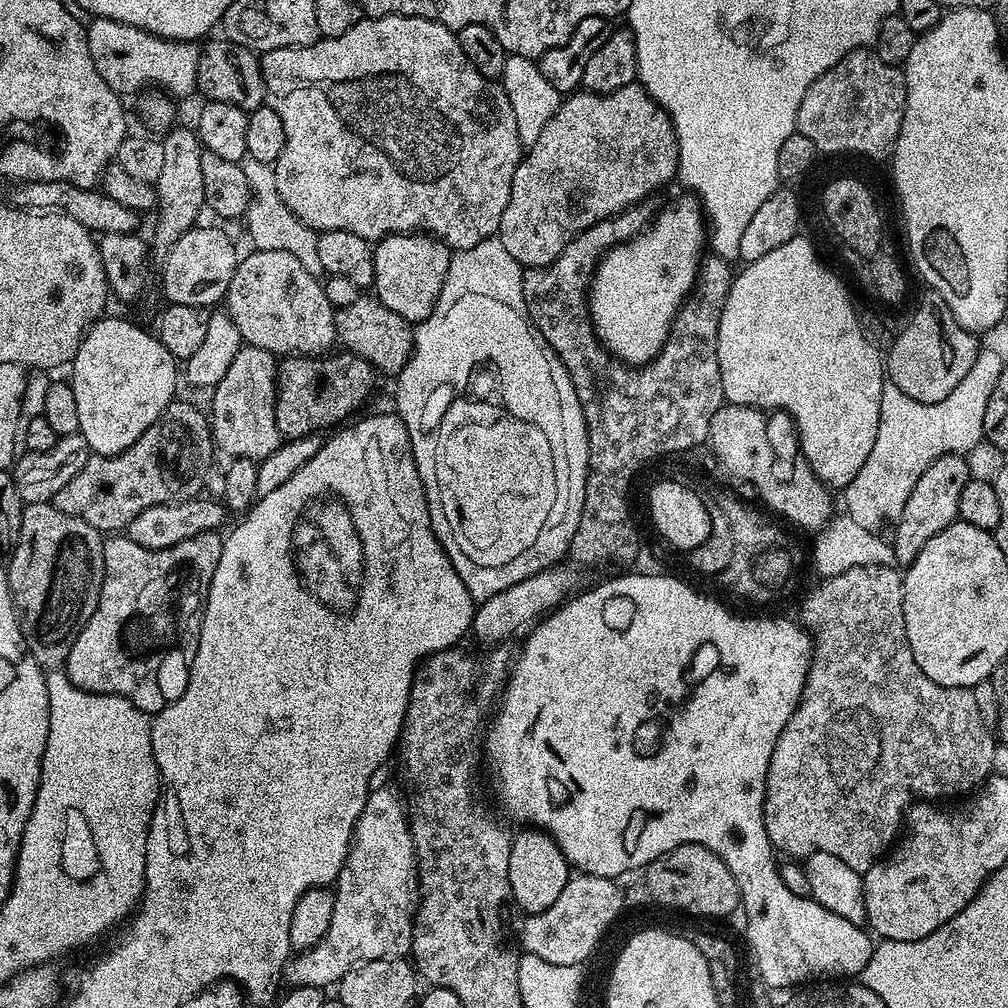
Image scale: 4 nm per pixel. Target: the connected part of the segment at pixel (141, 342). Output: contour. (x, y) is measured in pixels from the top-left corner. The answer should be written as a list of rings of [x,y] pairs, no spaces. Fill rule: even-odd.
[[[111,314],[96,321],[81,340],[76,357],[70,365],[72,377],[70,383],[74,390],[74,403],[78,406],[79,433],[86,438],[89,449],[97,456],[117,456],[124,452],[146,429],[159,420],[168,411],[176,392],[176,376],[178,380],[178,361],[175,356],[162,346],[157,335],[149,334],[128,320],[119,320]]]

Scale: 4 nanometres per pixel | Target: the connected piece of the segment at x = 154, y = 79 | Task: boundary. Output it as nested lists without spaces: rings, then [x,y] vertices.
[[[105,16],[95,17],[91,21],[92,25],[87,25],[86,31],[88,33],[88,45],[90,46],[90,58],[94,58],[94,66],[98,70],[98,74],[102,74],[102,82],[106,82],[106,86],[110,86],[110,90],[114,90],[117,94],[125,94],[124,92],[136,92],[139,88],[144,88],[147,84],[161,84],[163,91],[169,97],[177,98],[176,96],[193,95],[196,92],[196,79],[198,78],[198,58],[200,57],[200,48],[195,43],[187,40],[163,40],[161,36],[155,36],[152,32],[146,31],[144,28],[138,26],[130,26],[123,24],[117,20],[111,20]]]

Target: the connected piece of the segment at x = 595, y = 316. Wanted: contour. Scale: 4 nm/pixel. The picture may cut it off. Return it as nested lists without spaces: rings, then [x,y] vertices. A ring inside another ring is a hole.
[[[684,194],[681,200],[673,202],[669,208],[661,207],[657,211],[654,219],[649,223],[648,227],[634,237],[633,240],[627,240],[621,244],[614,244],[605,252],[604,257],[600,259],[600,263],[596,265],[596,275],[591,277],[590,287],[588,290],[588,313],[592,316],[592,325],[596,331],[596,338],[612,353],[613,357],[623,360],[626,364],[639,366],[649,364],[652,359],[662,350],[662,346],[667,342],[668,336],[672,333],[672,323],[684,301],[688,299],[688,293],[692,291],[696,285],[696,275],[700,272],[700,265],[706,255],[706,217],[700,207],[699,200],[691,195]]]

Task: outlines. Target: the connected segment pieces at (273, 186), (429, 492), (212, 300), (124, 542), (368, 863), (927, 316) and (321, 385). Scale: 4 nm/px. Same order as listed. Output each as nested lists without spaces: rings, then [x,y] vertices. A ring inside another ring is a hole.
[[[246,158],[241,163],[243,174],[246,175],[246,182],[252,189],[252,201],[249,204],[245,215],[244,223],[248,228],[248,234],[255,249],[262,250],[287,250],[293,254],[294,258],[310,271],[310,274],[321,277],[325,271],[322,262],[318,259],[317,238],[315,229],[308,228],[295,216],[295,214],[285,206],[277,190],[277,178],[275,169],[269,165],[258,162],[257,159]]]
[[[498,238],[483,240],[478,242],[478,246],[470,246],[470,250],[456,250],[452,253],[450,270],[446,270],[446,282],[442,286],[442,294],[438,294],[438,302],[434,306],[432,313],[425,320],[415,325],[414,331],[416,341],[412,347],[412,357],[406,362],[406,366],[395,377],[396,383],[396,408],[395,415],[399,416],[401,422],[406,426],[410,434],[412,443],[412,453],[418,466],[418,474],[424,483],[426,498],[428,499],[428,509],[432,519],[432,528],[440,540],[440,544],[446,550],[458,578],[466,586],[466,590],[471,594],[473,601],[489,600],[494,596],[522,582],[522,578],[532,576],[532,568],[528,564],[511,566],[507,568],[493,567],[484,568],[484,564],[478,562],[466,562],[470,560],[466,554],[462,554],[456,548],[456,542],[452,542],[452,534],[448,522],[444,522],[446,512],[442,510],[445,498],[440,496],[440,482],[436,478],[436,472],[432,466],[434,458],[439,456],[438,434],[442,428],[442,420],[448,410],[466,394],[478,382],[478,372],[487,368],[496,368],[500,375],[500,385],[506,386],[509,390],[519,390],[521,393],[530,390],[534,386],[548,388],[548,424],[546,438],[549,439],[550,454],[553,455],[554,470],[556,475],[555,500],[550,506],[548,520],[548,560],[555,564],[561,563],[568,556],[568,547],[574,538],[574,530],[578,530],[576,516],[582,518],[582,506],[584,505],[584,487],[588,477],[588,435],[584,425],[584,415],[582,406],[578,402],[578,394],[570,382],[570,374],[566,374],[566,366],[554,354],[554,350],[542,338],[542,334],[532,324],[528,316],[528,311],[524,305],[524,295],[522,294],[522,278],[524,269],[514,258],[510,258],[510,253],[506,251],[506,246]],[[488,356],[494,364],[488,364]]]
[[[192,227],[173,244],[173,248],[162,263],[165,301],[168,304],[203,308],[219,305],[228,293],[230,278],[234,278],[237,263],[236,248],[222,229]]]
[[[219,531],[203,532],[166,550],[146,550],[146,546],[138,546],[138,542],[126,534],[109,535],[104,542],[104,581],[100,601],[82,634],[74,638],[74,646],[70,646],[66,661],[72,684],[94,694],[121,696],[149,714],[161,712],[166,698],[183,692],[184,675],[191,668],[198,650],[204,606],[208,602],[214,570],[218,570],[218,558],[222,558],[223,545]]]
[[[395,787],[374,788],[369,791],[366,798],[366,806],[362,806],[362,814],[356,823],[356,829],[352,831],[352,844],[348,847],[348,857],[342,866],[342,870],[336,875],[334,881],[334,891],[336,893],[336,901],[334,902],[334,914],[330,917],[330,930],[326,930],[326,934],[321,940],[308,949],[306,952],[293,955],[286,965],[286,980],[289,985],[301,988],[302,986],[314,986],[315,988],[327,989],[328,984],[335,985],[341,978],[346,975],[352,968],[357,968],[360,964],[365,964],[371,960],[394,960],[404,958],[411,953],[412,950],[412,930],[414,927],[414,905],[418,900],[418,885],[416,882],[416,851],[414,850],[414,842],[412,835],[408,829],[409,809],[404,809],[404,800],[394,790]]]
[[[931,290],[925,293],[924,301],[917,306],[908,325],[900,333],[895,333],[892,345],[886,350],[886,376],[891,384],[902,390],[902,394],[906,394],[906,398],[933,404],[942,402],[942,398],[966,378],[981,345],[976,344],[977,337],[973,333],[957,322],[942,297]]]
[[[340,350],[335,354],[325,354],[323,356],[289,356],[281,359],[278,364],[278,375],[276,378],[276,421],[278,422],[278,430],[280,431],[281,437],[283,437],[285,441],[297,440],[303,436],[315,436],[323,433],[323,428],[332,430],[337,426],[343,425],[345,421],[347,421],[344,419],[346,419],[351,412],[358,411],[359,408],[367,402],[368,395],[371,394],[372,387],[376,384],[376,379],[378,379],[378,373],[376,369],[372,367],[372,364],[366,360],[363,360],[362,357],[356,356],[353,352],[347,350]]]

